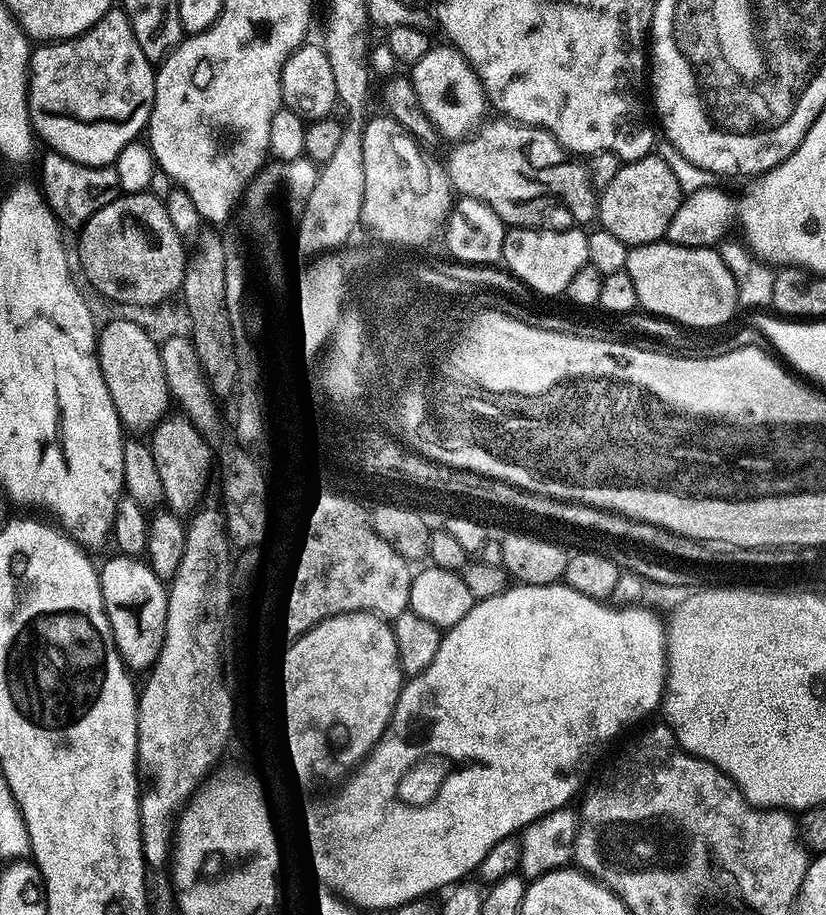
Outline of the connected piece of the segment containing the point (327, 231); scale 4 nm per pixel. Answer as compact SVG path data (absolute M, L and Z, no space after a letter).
M360 124L360 136L342 132L341 141L334 150L334 155L321 167L318 178L318 190L312 196L310 202L310 222L324 222L324 224L302 224L302 236L300 236L300 248L302 252L312 252L324 246L338 244L346 238L352 224L356 222L360 196L365 194L365 162L362 151L362 140L365 138L365 124Z

